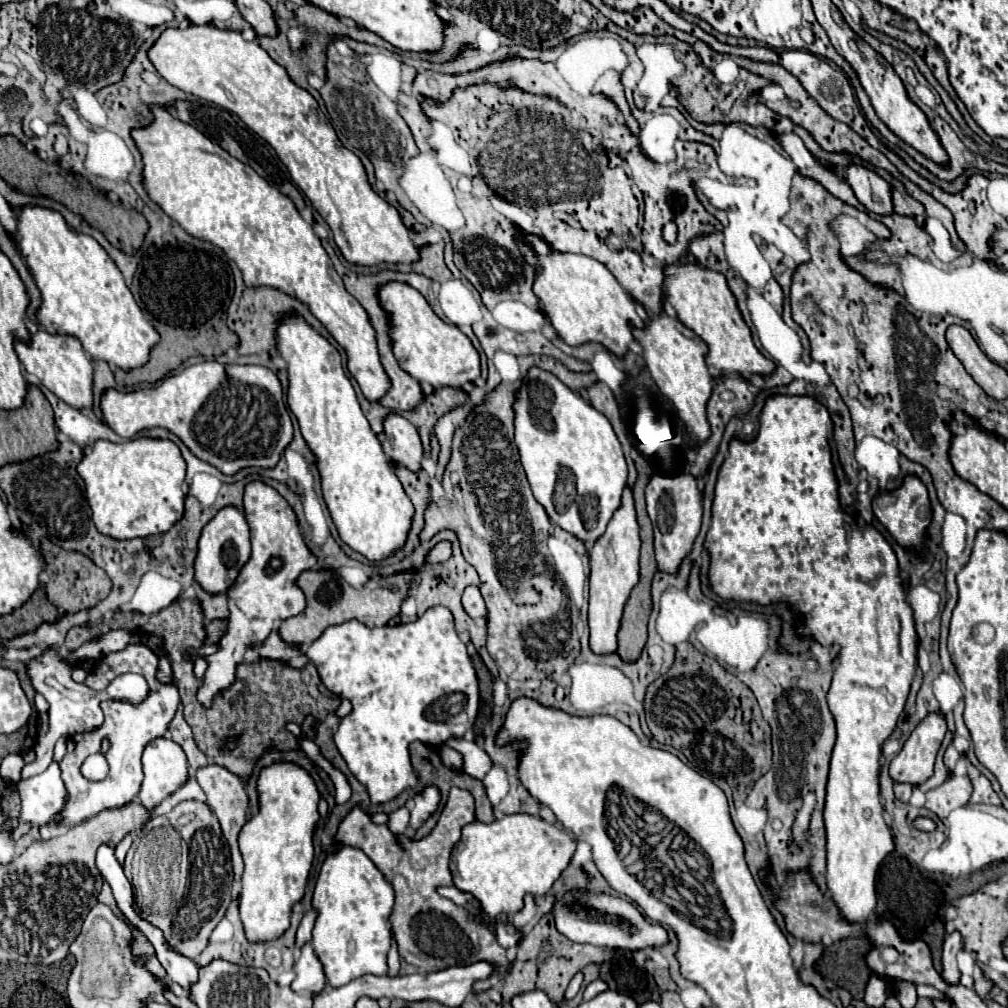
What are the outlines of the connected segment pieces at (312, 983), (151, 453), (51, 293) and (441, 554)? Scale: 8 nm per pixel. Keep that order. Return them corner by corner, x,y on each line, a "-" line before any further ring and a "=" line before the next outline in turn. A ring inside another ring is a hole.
311,946
301,948
301,956
297,958
293,970
295,970
295,980
293,980
291,988
295,992
315,994
315,992
321,992
327,984
323,964
321,964
321,960
317,960
317,954
313,952
=
133,438
121,444
97,440
77,466
85,482
93,522
101,534
117,540
167,532
183,516
185,460
175,442
165,438
=
23,206
15,214
15,222
17,222
17,230
15,230
13,242
19,254
23,256
41,292
41,306
35,314
39,324
47,328
47,332
61,332
61,334
77,336
89,356
105,360
111,366
119,366
119,368
143,366
149,360
151,346
159,342
159,334
155,332
151,322
145,320
129,288
125,286
123,274
115,266
115,262
109,258
109,254
101,248
101,244
87,234
71,230
65,218
57,210
51,210
51,208
=
441,540
439,544
435,544
429,552
427,552
427,556
425,556
425,562
427,564
435,564
435,562
445,562
447,558
451,556
451,542
449,540

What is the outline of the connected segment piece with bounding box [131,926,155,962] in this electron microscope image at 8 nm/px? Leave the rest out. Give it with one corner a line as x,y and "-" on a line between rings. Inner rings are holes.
131,926
131,934
133,934
133,950
131,950
131,954
133,954
133,960
135,962
139,962
143,956
155,954
153,948
151,948
151,944
147,942
147,938
137,928

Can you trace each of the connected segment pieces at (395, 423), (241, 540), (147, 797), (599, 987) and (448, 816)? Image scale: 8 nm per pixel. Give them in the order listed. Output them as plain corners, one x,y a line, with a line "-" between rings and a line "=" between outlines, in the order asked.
395,412
387,414
383,420
383,434
385,434
385,442
381,442
383,452
391,462
405,464
411,470
421,468
419,464
423,458
421,440
415,426
407,418
=
225,506
201,530
199,552
195,558
195,578
207,592
227,592
227,588
237,578
241,566
249,560
249,554
251,554
251,544
249,544
249,526
245,522
245,516
239,508
=
169,736
151,740
143,750
143,774
139,800
147,808
157,808
187,778
185,752
=
593,980
587,988
585,988
585,992
583,992
583,1000
589,1000
589,998
593,998
593,996
597,996
599,992
603,992
603,990
607,990
607,984
603,982
603,980
=
451,788
447,806
439,816
437,826
429,836
421,840
407,838
407,834
393,834
387,826
373,824
371,816
363,812
363,808
351,808
339,824
335,842
337,846
361,848
393,884
395,904
389,922
397,940
399,956
407,964
413,964
423,972
435,972
447,966
463,966
477,960
489,960
497,964
495,974
485,980
485,990
489,990
497,982
497,976
509,968
505,948
497,942
495,932
477,920
473,912
467,912
465,908
437,894
439,886
453,886
453,874
449,872
451,850
461,836
461,828
475,820
473,796
467,790

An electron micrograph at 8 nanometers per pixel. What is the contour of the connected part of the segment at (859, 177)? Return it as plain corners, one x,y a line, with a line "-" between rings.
849,164
845,168
845,180
853,188
855,196
867,210
875,214
891,214
891,186
871,168
861,164

